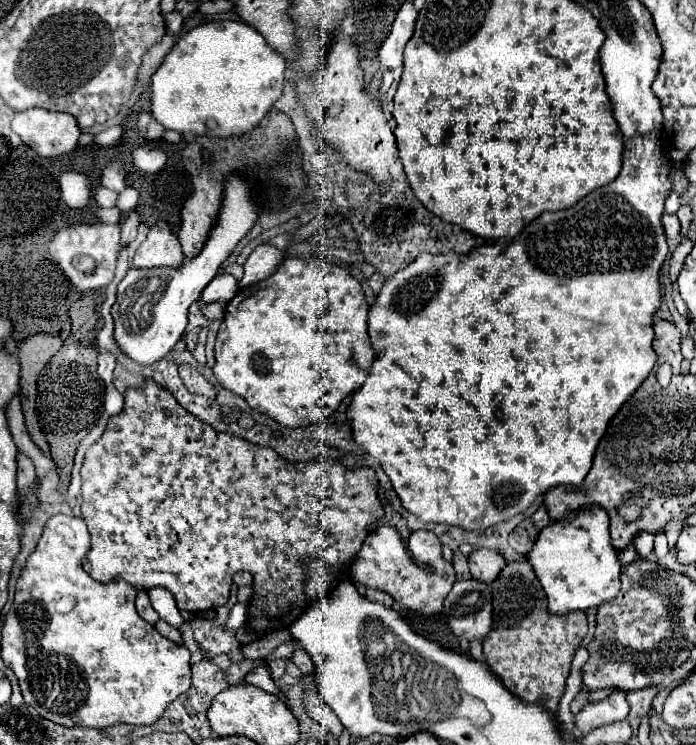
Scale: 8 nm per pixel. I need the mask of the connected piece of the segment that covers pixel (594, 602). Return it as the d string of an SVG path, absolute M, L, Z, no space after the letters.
M594 504L582 508L574 518L548 524L536 538L528 560L548 596L548 608L552 614L588 610L616 598L622 566L618 562L618 552L612 548L608 526L608 514Z

